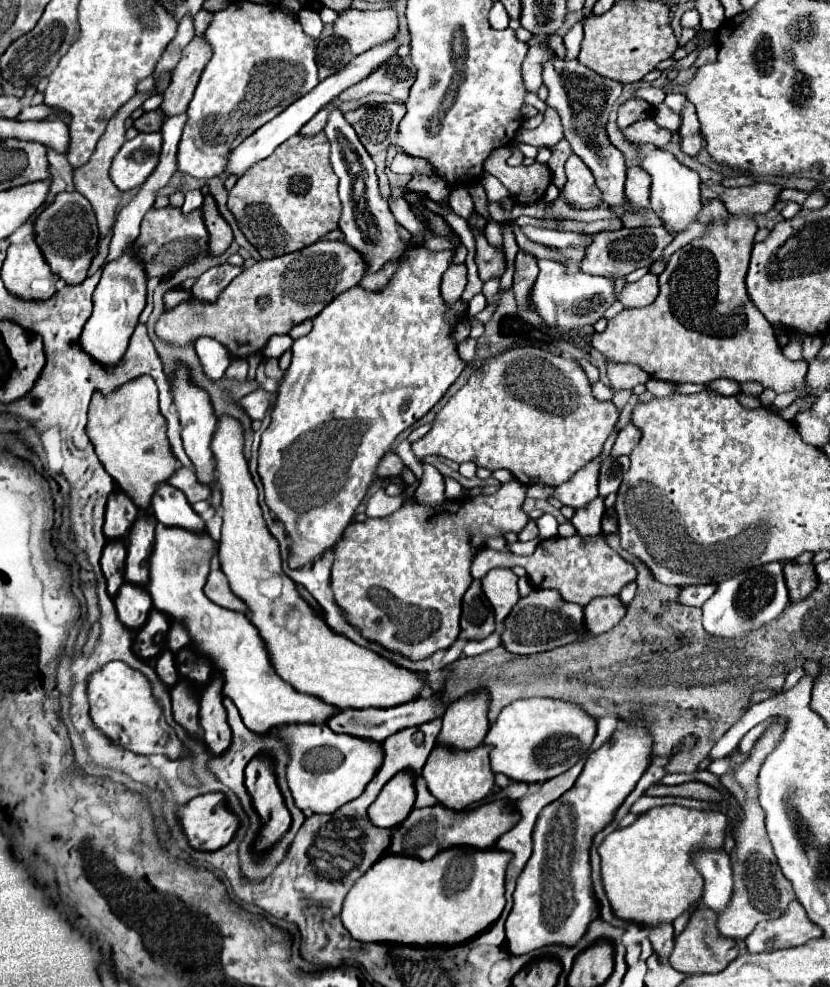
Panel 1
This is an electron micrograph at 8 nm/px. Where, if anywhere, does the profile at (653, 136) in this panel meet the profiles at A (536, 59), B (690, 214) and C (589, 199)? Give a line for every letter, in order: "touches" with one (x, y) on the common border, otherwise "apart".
A: apart
B: touches (650, 144)
C: apart

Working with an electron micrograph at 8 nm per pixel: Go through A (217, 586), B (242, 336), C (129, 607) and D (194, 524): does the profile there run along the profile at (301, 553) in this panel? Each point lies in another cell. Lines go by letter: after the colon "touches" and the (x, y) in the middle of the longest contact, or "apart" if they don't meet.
A: apart
B: touches (332, 300)
C: apart
D: apart

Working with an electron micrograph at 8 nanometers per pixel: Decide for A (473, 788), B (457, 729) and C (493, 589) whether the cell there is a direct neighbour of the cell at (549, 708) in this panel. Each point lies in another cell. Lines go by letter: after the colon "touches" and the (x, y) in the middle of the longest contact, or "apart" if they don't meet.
A: touches (489, 758)
B: touches (485, 734)
C: apart

